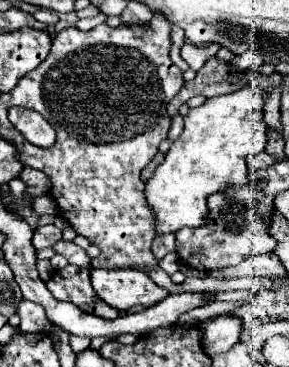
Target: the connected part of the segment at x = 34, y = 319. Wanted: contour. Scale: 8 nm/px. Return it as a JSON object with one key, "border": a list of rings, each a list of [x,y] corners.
{"border":[[[26,300],[20,302],[18,314],[22,316],[22,322],[20,322],[22,332],[42,334],[42,332],[48,332],[52,328],[52,324],[48,322],[42,306],[36,306],[34,302],[26,302]]]}

